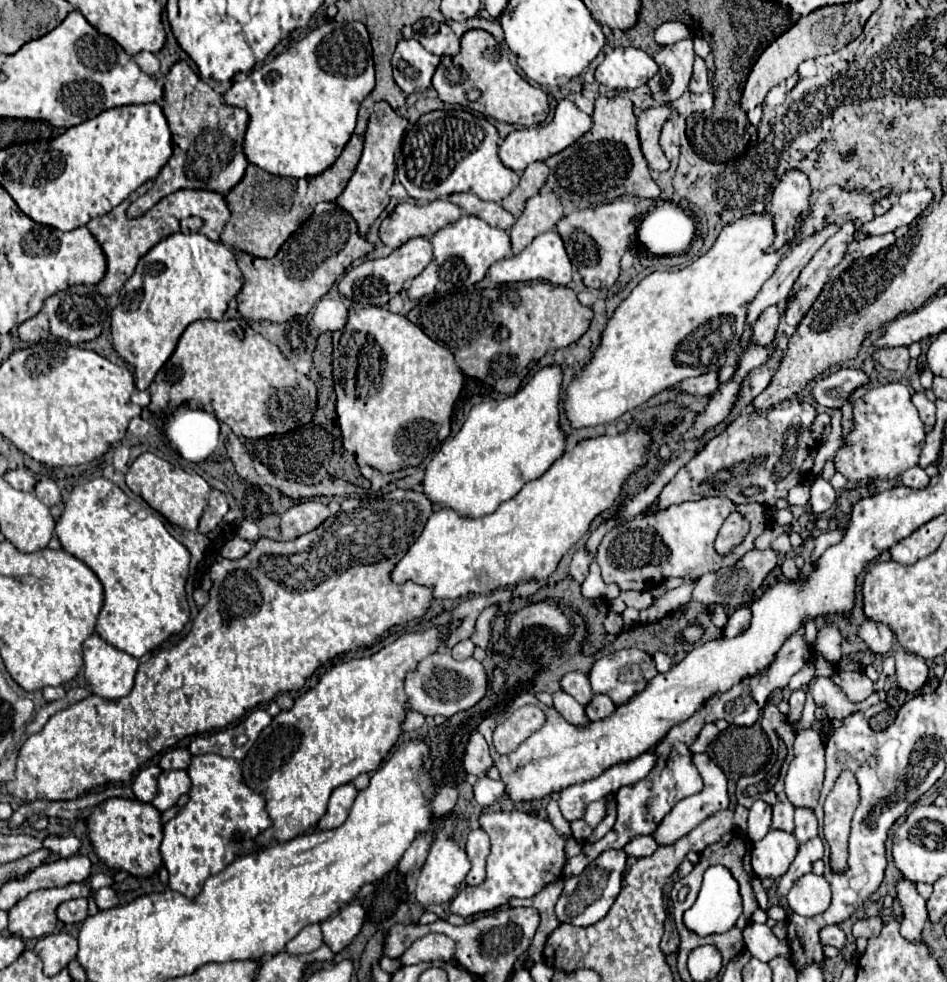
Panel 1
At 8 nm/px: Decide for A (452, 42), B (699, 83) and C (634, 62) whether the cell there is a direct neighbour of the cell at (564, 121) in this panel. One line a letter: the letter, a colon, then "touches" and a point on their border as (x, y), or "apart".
A: apart
B: apart
C: apart

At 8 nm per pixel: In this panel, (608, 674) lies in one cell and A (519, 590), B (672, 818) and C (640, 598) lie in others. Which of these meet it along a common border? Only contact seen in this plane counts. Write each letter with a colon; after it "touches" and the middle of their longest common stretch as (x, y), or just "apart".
A: apart
B: apart
C: apart

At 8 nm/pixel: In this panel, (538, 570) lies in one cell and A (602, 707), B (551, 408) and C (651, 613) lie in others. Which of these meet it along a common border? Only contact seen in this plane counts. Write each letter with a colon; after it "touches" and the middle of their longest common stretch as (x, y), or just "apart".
A: apart
B: touches (506, 499)
C: apart

